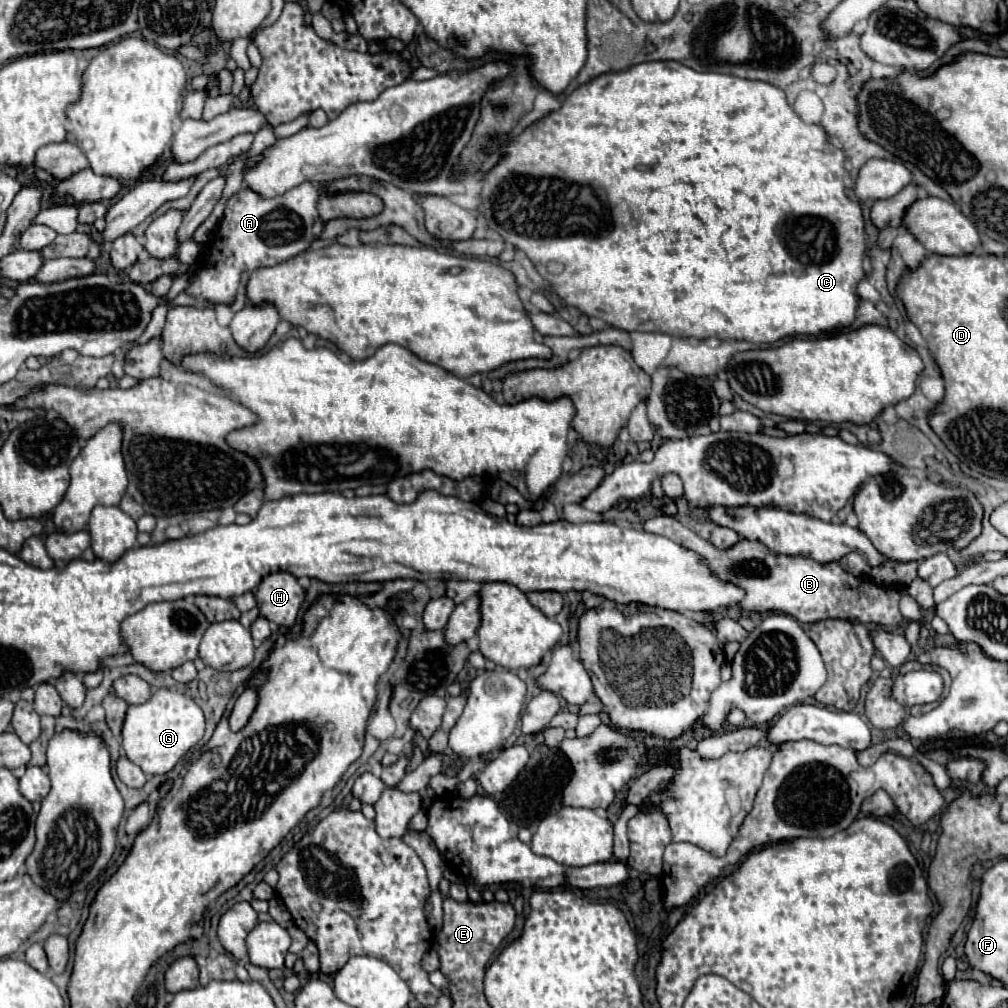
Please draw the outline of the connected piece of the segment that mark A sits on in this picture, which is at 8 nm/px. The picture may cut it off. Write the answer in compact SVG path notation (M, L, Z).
M305 181L291 191L277 197L261 197L249 187L235 193L225 207L225 215L219 223L219 231L213 237L211 249L205 249L203 259L197 263L199 279L195 279L187 293L193 297L205 297L211 303L231 303L237 287L239 275L243 271L255 271L261 267L275 265L275 261L287 261L311 247L311 243L321 235L325 223L319 217L319 187Z

